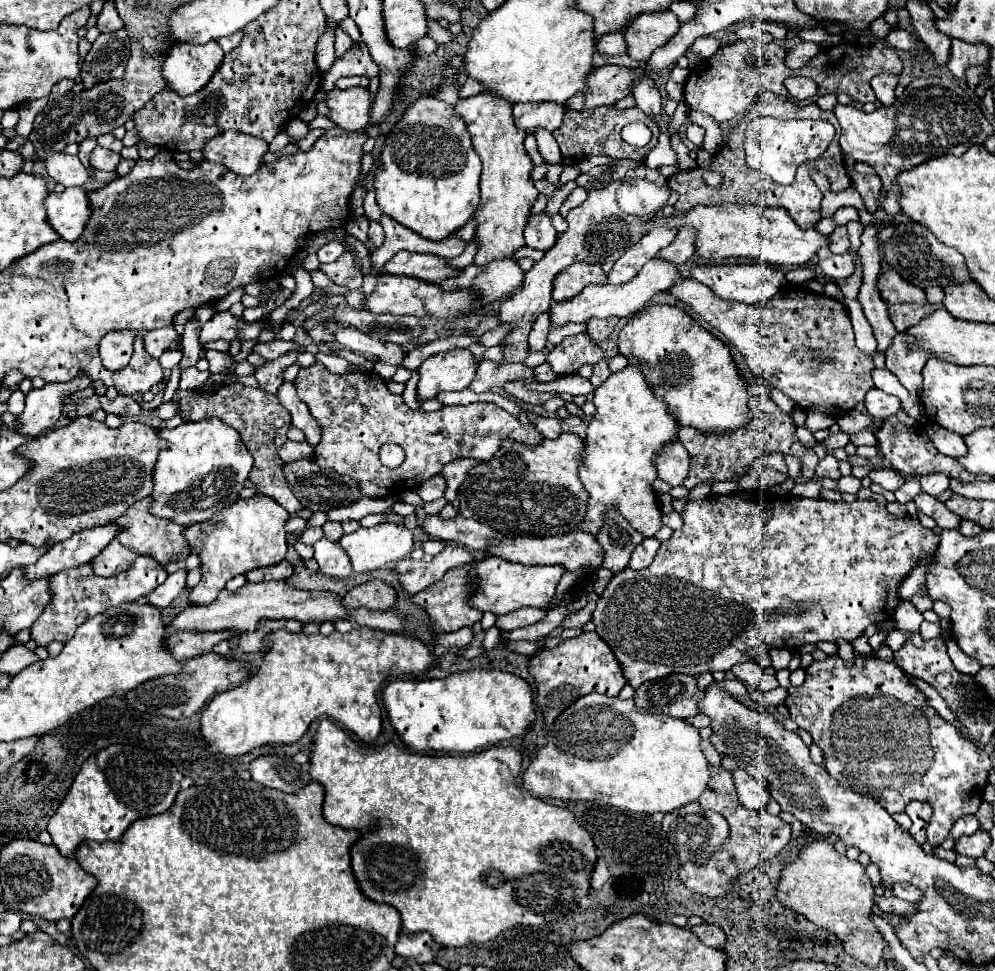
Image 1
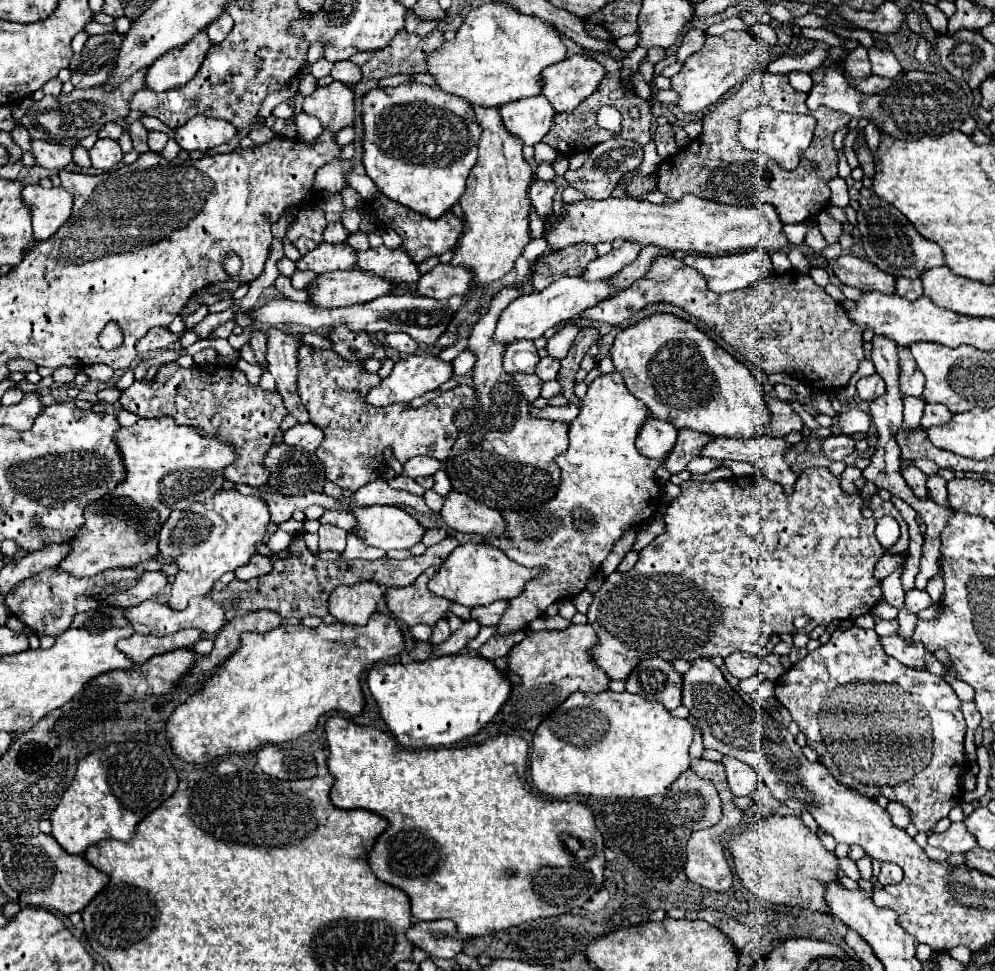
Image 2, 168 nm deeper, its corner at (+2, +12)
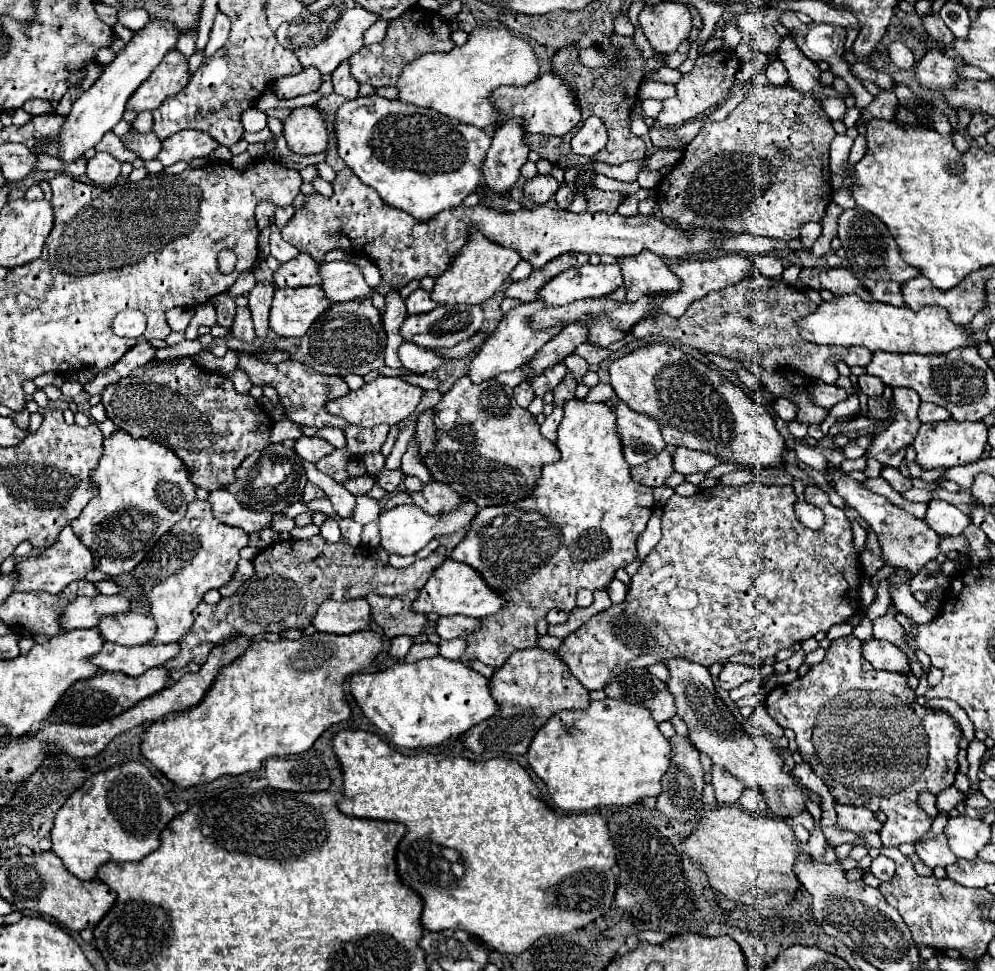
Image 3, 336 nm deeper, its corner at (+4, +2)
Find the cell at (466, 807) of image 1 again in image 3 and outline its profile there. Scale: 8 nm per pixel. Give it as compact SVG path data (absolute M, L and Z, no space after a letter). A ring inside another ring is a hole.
M340 730L334 740L332 748L338 756L338 762L342 766L342 780L344 780L344 794L338 802L338 810L348 816L356 818L372 818L372 820L390 820L390 822L402 822L406 826L406 834L398 844L396 852L396 872L404 886L412 888L422 900L422 926L426 930L438 932L438 930L464 930L476 938L480 938L490 950L498 950L502 954L518 954L532 946L532 942L540 936L560 936L568 934L572 930L582 928L584 924L592 922L594 918L602 916L614 898L616 890L616 878L612 874L612 866L616 864L616 852L614 844L608 836L606 822L600 814L568 814L552 810L544 800L536 798L534 792L540 792L528 772L514 760L506 758L490 758L486 762L474 762L462 756L444 756L444 754L400 754L392 746L388 746L378 734L364 732L364 730Z

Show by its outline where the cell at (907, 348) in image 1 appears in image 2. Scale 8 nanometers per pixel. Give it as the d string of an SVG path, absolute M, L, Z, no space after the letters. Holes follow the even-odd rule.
M902 360L900 362L900 394L906 396L922 396L924 390L924 378L920 370L914 366L914 360Z

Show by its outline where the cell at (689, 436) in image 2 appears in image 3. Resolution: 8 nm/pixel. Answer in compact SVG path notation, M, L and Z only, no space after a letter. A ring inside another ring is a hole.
M666 446L664 452L660 452L656 458L648 460L646 464L632 468L632 478L638 480L644 486L664 486L666 478L674 474L672 470L672 452L676 452L676 446Z

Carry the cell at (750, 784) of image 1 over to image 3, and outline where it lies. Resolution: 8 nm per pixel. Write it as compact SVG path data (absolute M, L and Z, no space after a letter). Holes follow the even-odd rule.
M712 766L712 786L714 786L716 800L728 806L736 804L744 792L744 784L740 780L724 772L724 768L716 768L716 766Z

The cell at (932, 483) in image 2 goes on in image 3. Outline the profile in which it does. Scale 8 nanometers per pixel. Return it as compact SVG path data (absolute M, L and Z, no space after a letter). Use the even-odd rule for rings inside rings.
M930 500L924 522L939 535L958 536L970 524L970 518L944 500Z

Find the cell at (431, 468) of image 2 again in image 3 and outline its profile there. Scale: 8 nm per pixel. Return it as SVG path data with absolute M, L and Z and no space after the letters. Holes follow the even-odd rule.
M398 468L398 470L382 470L380 472L380 476L378 476L378 484L384 488L384 490L388 490L388 492L394 492L394 490L398 490L398 486L400 486L400 482L406 478L406 474Z

